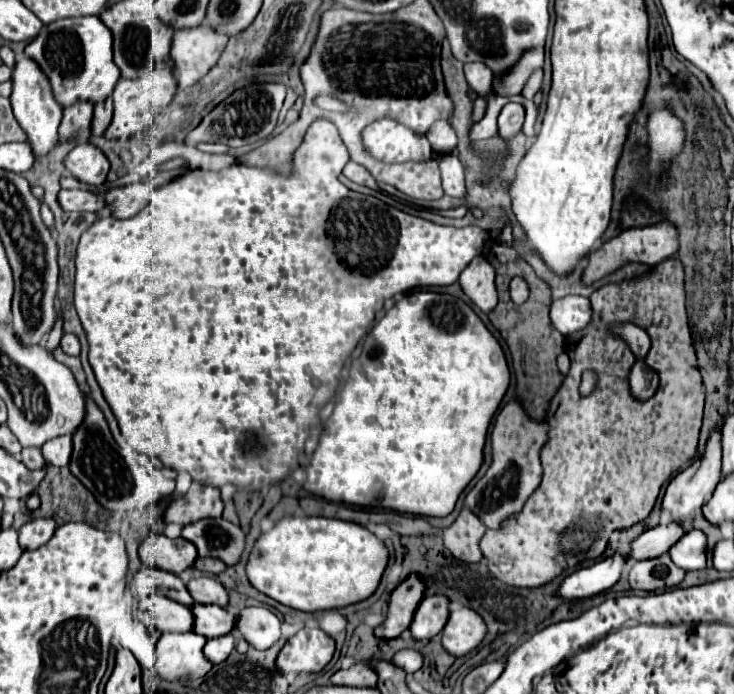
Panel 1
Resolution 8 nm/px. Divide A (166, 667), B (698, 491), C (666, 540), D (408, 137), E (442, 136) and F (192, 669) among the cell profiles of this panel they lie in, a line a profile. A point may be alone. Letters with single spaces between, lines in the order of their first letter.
A F
B
C
D
E

